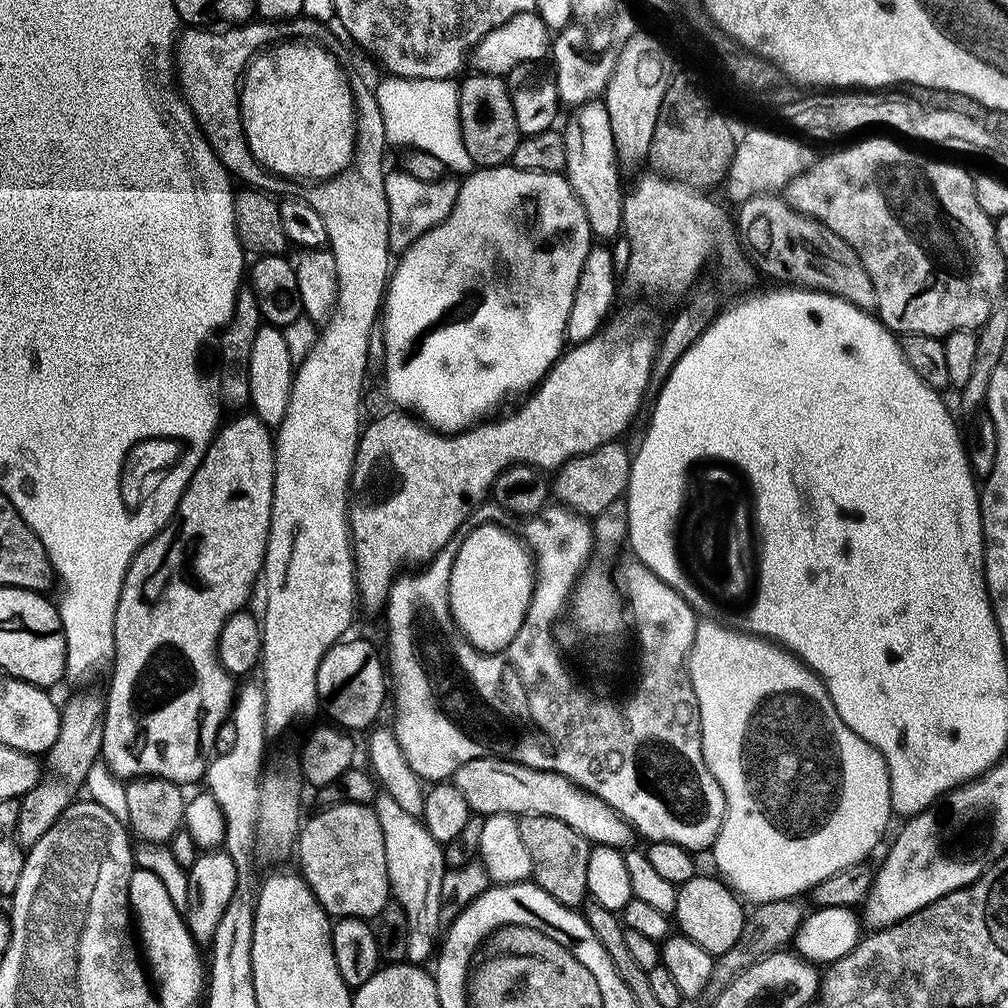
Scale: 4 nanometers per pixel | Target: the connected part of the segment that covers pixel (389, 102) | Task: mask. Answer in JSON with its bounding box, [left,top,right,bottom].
[375,79,474,174]

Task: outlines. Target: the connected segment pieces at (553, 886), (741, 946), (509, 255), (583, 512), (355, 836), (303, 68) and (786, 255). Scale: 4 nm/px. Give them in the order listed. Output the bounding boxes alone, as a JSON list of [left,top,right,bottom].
[[519,815,590,909],[707,898,806,997],[382,166,594,434],[550,442,630,518],[298,804,390,921],[240,42,356,182],[738,194,876,310]]

